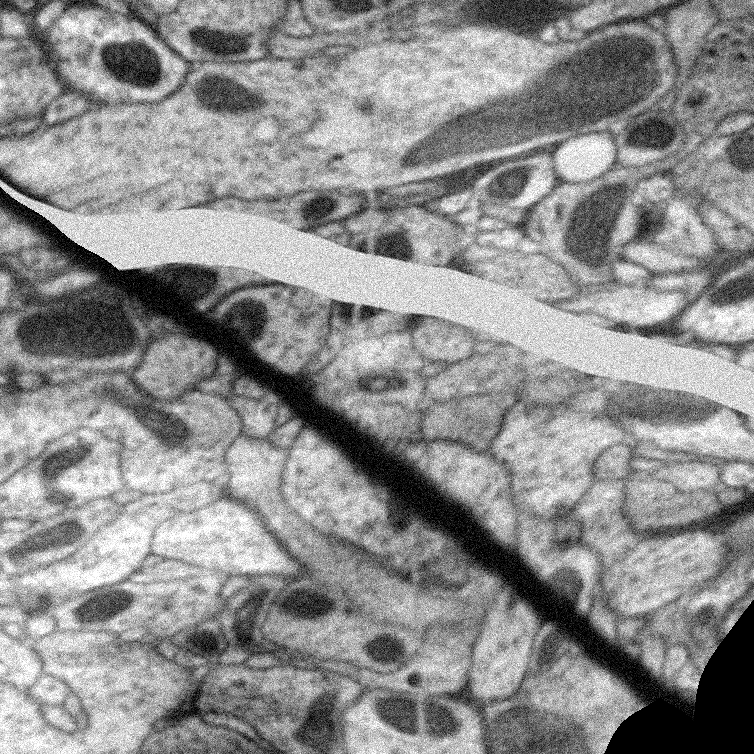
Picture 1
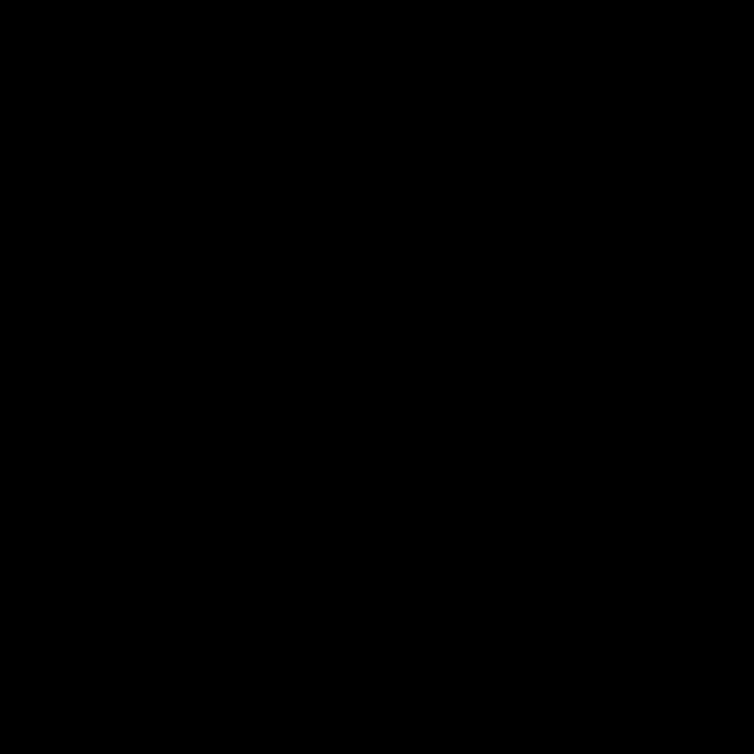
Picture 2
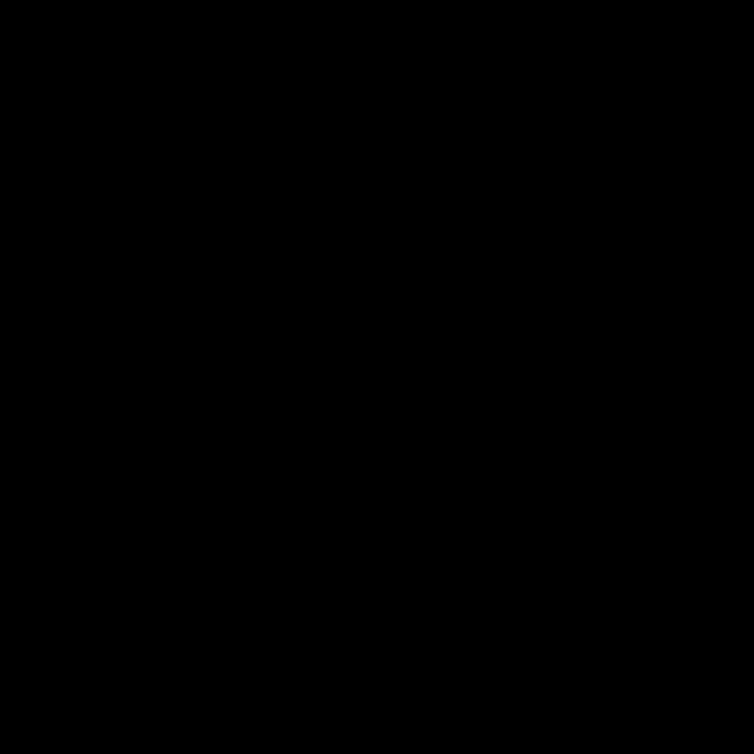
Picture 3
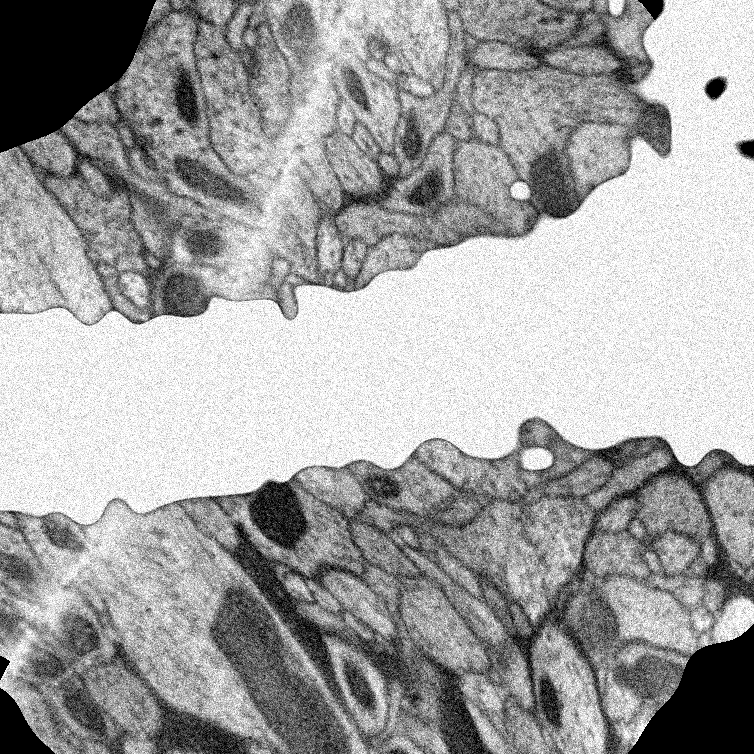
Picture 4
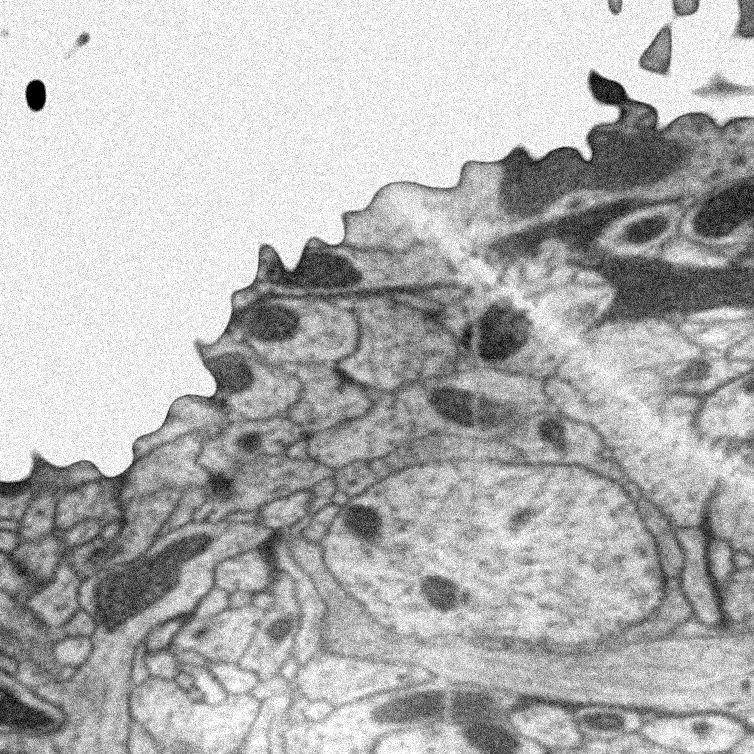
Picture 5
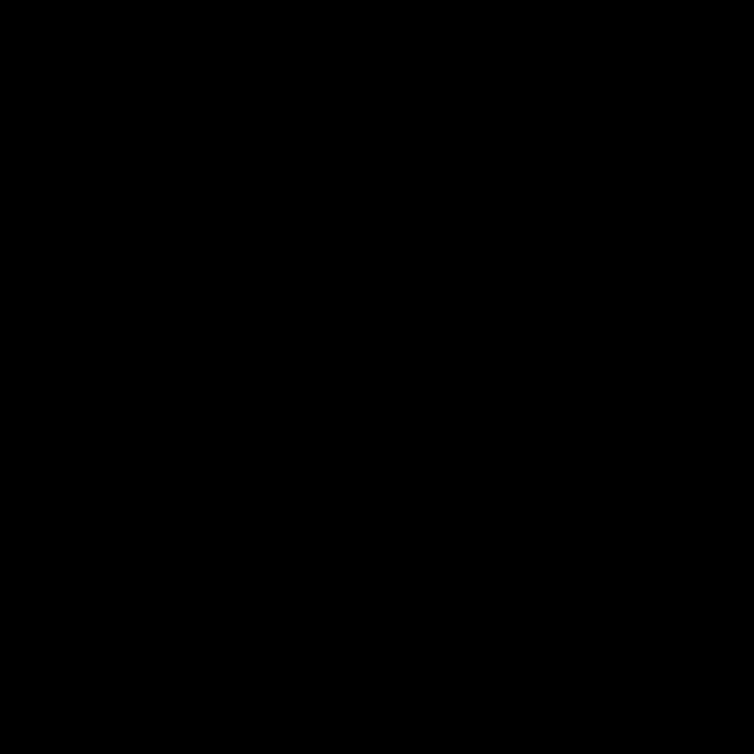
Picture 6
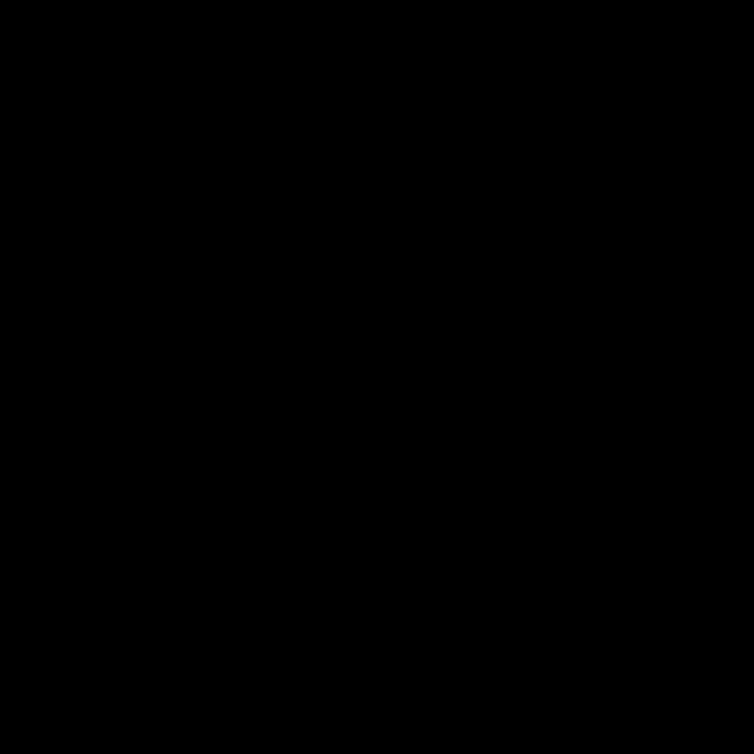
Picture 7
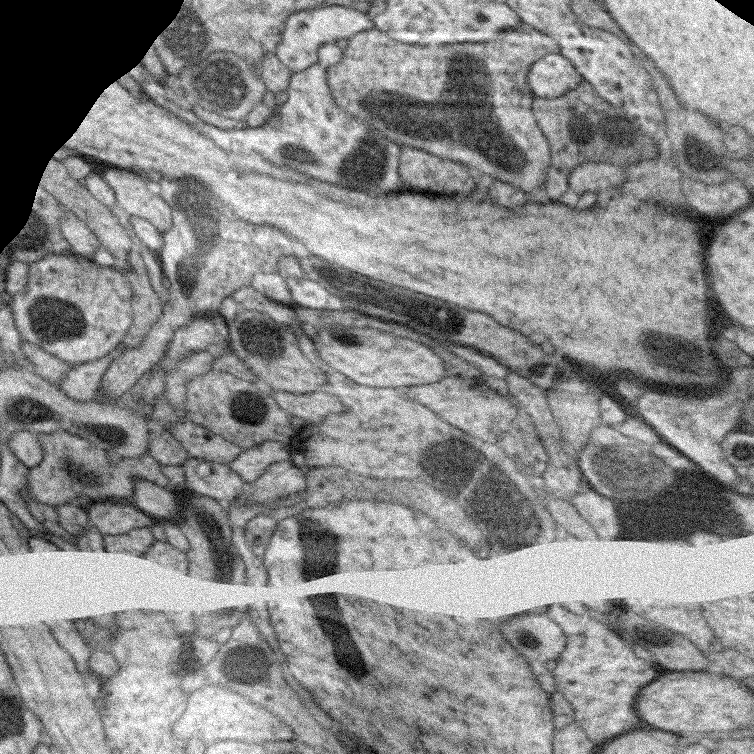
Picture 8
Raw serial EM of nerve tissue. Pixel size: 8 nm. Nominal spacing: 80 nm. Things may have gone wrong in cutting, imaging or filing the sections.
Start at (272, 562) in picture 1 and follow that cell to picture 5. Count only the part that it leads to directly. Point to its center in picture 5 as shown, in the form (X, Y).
(250, 572)

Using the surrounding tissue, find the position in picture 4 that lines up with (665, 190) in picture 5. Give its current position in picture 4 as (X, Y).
(350, 739)

